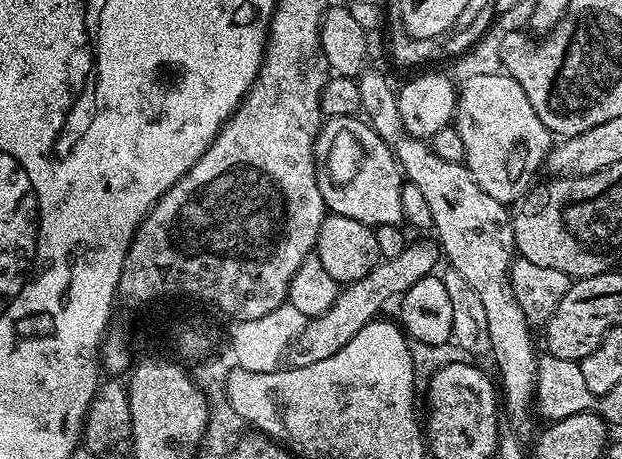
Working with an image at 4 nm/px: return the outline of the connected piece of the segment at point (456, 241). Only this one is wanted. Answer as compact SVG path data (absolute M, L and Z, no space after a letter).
M372 66L362 68L356 82L361 99L360 111L367 117L367 123L392 147L404 179L419 186L428 203L434 218L432 231L444 259L449 259L448 267L459 270L459 274L463 274L463 279L479 293L483 301L487 313L491 360L497 363L497 370L501 374L499 390L503 395L503 412L507 420L509 415L513 423L512 431L518 437L525 438L532 430L535 419L534 396L539 352L533 349L534 329L523 314L519 302L515 302L515 294L511 290L509 267L513 265L515 249L510 209L491 198L491 194L487 194L479 182L475 182L471 170L464 164L443 162L443 158L439 158L439 154L435 154L426 141L403 134L397 93L394 85L389 85L388 78L379 69Z

